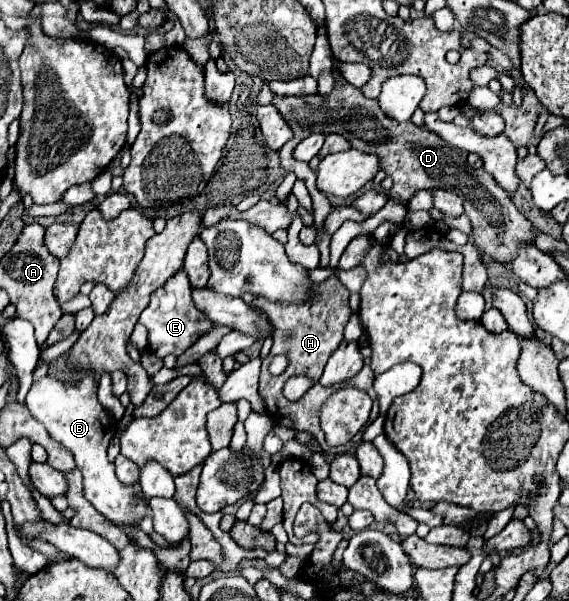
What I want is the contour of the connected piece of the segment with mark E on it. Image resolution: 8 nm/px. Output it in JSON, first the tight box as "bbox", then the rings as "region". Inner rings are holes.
{"bbox":[139,271,213,359],"region":[[[177,271],[165,285],[153,291],[151,303],[143,309],[139,323],[147,327],[149,351],[161,359],[167,355],[185,353],[199,339],[199,335],[213,327],[213,323],[209,319],[201,319],[201,313],[195,309],[191,299],[191,283],[183,271]]]}

